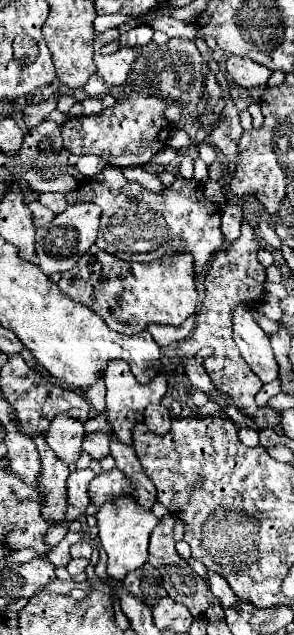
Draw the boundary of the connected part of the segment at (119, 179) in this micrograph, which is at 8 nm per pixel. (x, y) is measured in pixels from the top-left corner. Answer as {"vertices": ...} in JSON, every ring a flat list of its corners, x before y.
{"vertices":[[74,162,54,164,44,170,46,180,54,180,58,176,72,176,78,186,66,192,66,202,94,202,102,208,102,222,96,246,104,252,118,256,120,260,136,260,136,262,150,262,164,256,174,254,192,254,196,262,196,274,204,274,208,262,224,244,224,236,220,232,220,214,218,206,208,202,202,196,202,188,196,180,186,180,182,176,166,188,162,194,144,192,140,184,130,182,124,178,122,170,114,166,106,166,100,174,86,178,76,170]]}

